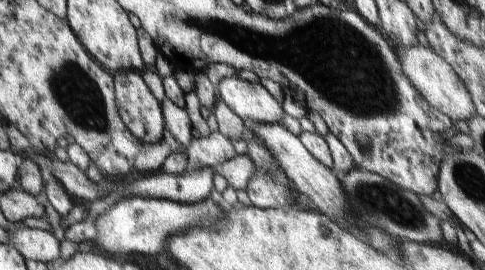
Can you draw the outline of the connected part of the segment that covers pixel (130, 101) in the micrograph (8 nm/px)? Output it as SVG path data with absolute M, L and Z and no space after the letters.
M125 70L125 72L115 72L113 74L113 86L117 88L117 112L121 116L121 120L125 122L125 126L129 128L129 132L143 142L145 146L151 144L159 144L163 140L163 132L165 132L165 122L163 122L163 110L161 110L161 102L157 102L151 92L147 90L147 86L141 80L141 72L133 72L133 70Z

